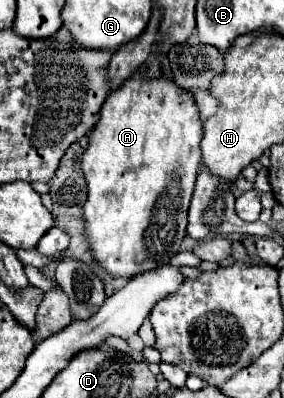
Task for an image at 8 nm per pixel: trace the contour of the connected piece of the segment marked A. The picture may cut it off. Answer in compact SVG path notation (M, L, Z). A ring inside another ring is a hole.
M136 71L130 81L112 91L104 101L100 121L90 135L88 149L80 163L88 187L88 199L82 207L84 235L94 261L112 277L134 277L146 269L168 265L180 251L186 235L186 213L202 159L202 121L188 91L178 89L178 85L166 77L146 81L146 77L138 77L138 73L142 71Z

